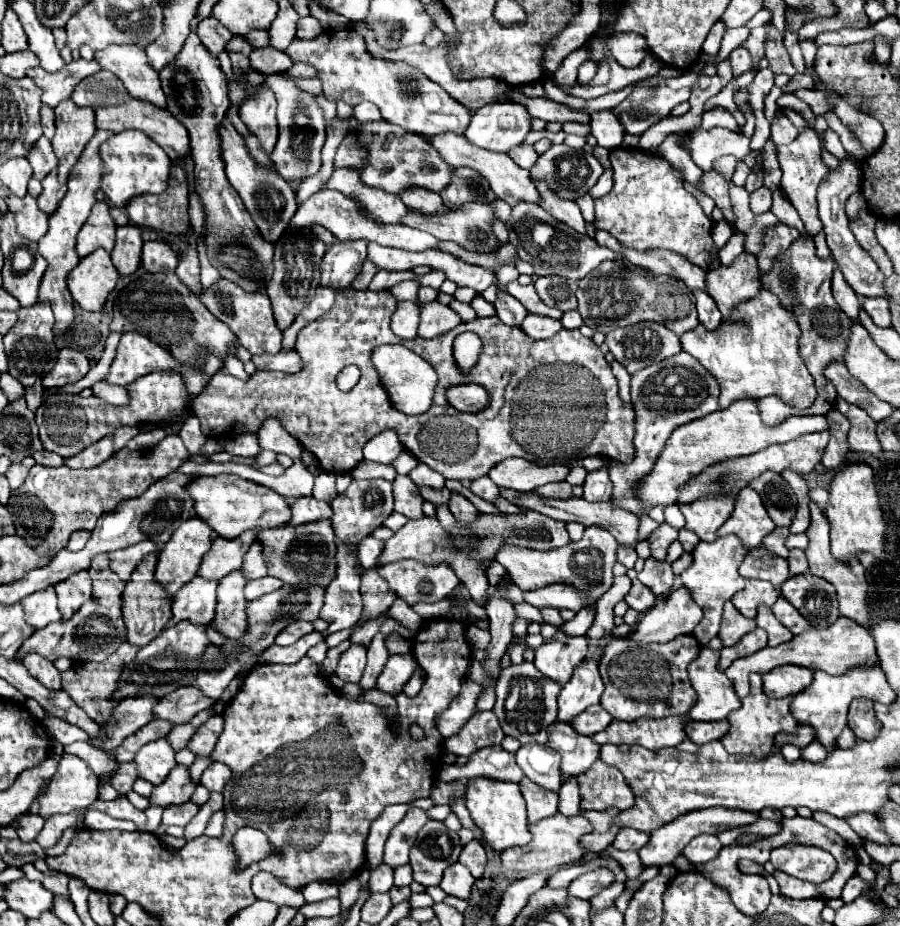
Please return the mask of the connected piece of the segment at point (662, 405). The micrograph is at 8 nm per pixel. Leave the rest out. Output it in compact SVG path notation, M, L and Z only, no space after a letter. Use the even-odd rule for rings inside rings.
M680 351L674 357L650 365L632 375L632 403L636 409L636 437L634 437L636 459L632 463L620 463L608 468L610 480L614 484L612 493L614 505L620 505L636 515L648 513L648 509L634 497L636 485L644 475L652 471L652 465L656 463L660 451L664 449L666 439L676 427L692 419L706 417L708 413L718 409L718 391L720 387L716 379L686 351ZM680 367L686 369L686 373L680 373L678 371Z

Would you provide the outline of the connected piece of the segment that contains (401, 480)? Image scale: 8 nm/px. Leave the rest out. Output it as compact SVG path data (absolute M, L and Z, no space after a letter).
M398 475L394 485L394 511L406 515L408 519L420 519L422 513L422 503L424 499L420 497L418 487L412 483L408 475Z

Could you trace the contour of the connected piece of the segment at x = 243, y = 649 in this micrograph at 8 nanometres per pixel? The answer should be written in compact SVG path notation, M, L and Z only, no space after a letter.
M282 587L274 593L268 593L268 595L262 595L254 601L248 601L246 603L246 619L248 619L248 633L244 639L236 641L236 639L226 639L224 645L208 645L208 649L204 651L204 655L200 657L202 659L202 665L206 665L204 671L198 673L198 677L194 677L190 681L192 687L200 689L204 695L216 699L222 695L222 691L228 687L228 683L232 681L232 677L238 673L236 665L256 665L256 657L266 651L276 635L280 631L284 631L292 621L316 621L318 619L318 613L320 613L320 607L322 607L322 599L324 599L324 589L314 589L314 591L308 591L308 601L304 605L294 605L292 603L292 587Z

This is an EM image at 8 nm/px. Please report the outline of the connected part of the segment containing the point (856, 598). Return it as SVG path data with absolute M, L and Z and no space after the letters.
M810 501L810 527L806 531L810 543L806 549L806 557L810 563L810 573L824 577L826 581L830 581L836 587L836 595L838 595L838 603L840 603L840 613L846 615L848 619L856 621L858 625L864 625L870 629L870 621L868 621L868 607L866 607L866 589L868 589L868 581L866 581L866 571L862 567L862 563L858 561L858 557L848 557L848 561L838 561L832 553L830 553L830 539L828 539L828 521L824 517L824 511L816 505L816 501Z

